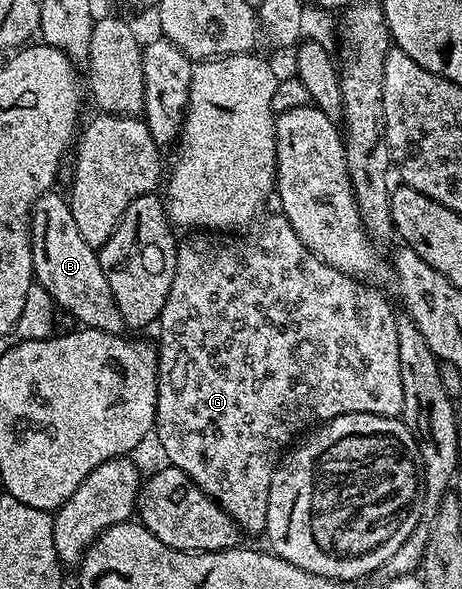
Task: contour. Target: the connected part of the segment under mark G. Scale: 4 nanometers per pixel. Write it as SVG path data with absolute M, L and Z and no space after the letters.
M276 214L271 216L263 224L263 233L259 236L259 248L263 253L260 256L219 256L219 248L215 244L206 244L203 240L198 240L198 235L187 234L187 236L178 241L177 266L173 274L173 286L169 286L169 298L165 298L165 302L159 309L157 317L157 328L159 324L159 344L157 343L157 355L159 358L159 389L157 390L157 410L155 411L155 427L154 435L159 435L159 444L163 447L163 452L167 455L166 463L170 467L181 470L185 475L196 484L202 492L208 496L210 500L215 500L225 511L235 519L235 523L239 525L244 533L259 532L262 533L267 526L267 511L269 510L269 486L273 482L273 474L279 466L280 459L285 449L296 439L294 438L298 432L306 433L308 430L314 429L320 424L326 424L327 421L343 416L347 412L368 412L369 414L377 414L378 416L398 417L403 411L403 396L401 384L401 365L398 358L398 342L397 342L397 322L396 313L391 313L391 304L378 292L375 288L370 288L367 282L362 279L353 277L349 273L343 273L339 269L325 263L317 256L312 256L307 251L306 246L301 242L301 238L297 238L297 234L293 230L293 226L287 221L286 216Z

